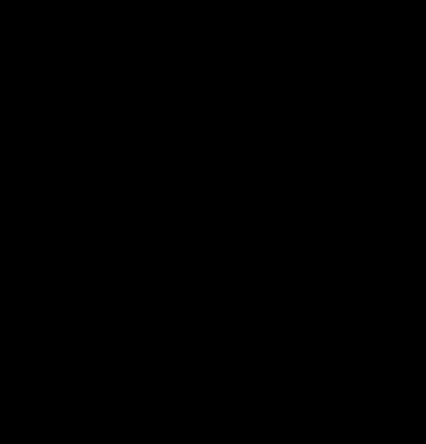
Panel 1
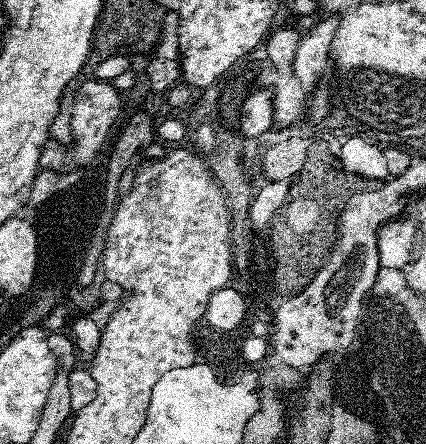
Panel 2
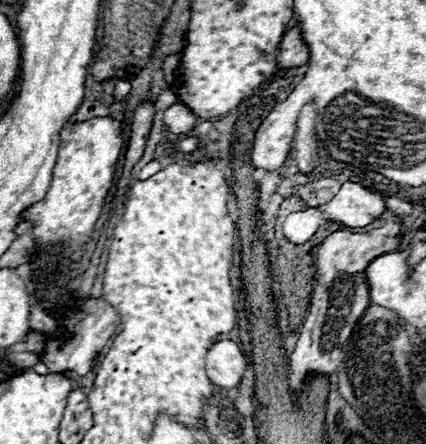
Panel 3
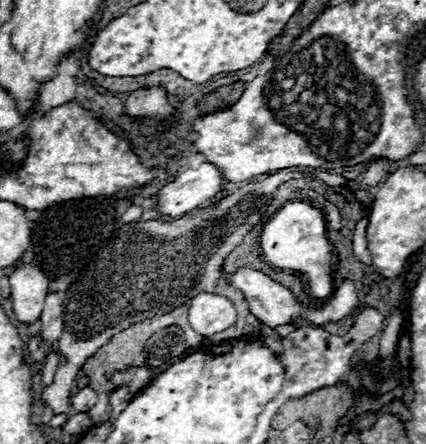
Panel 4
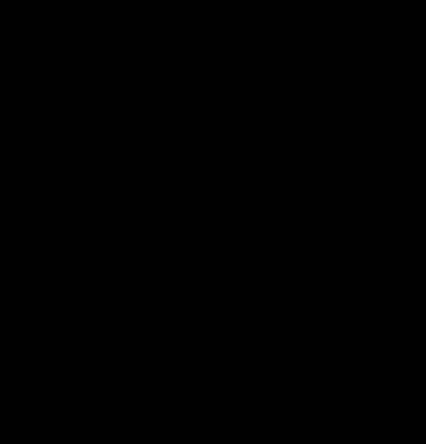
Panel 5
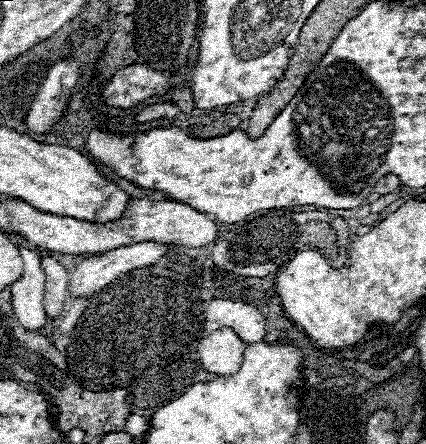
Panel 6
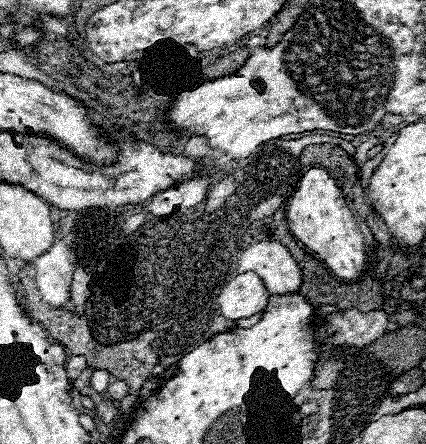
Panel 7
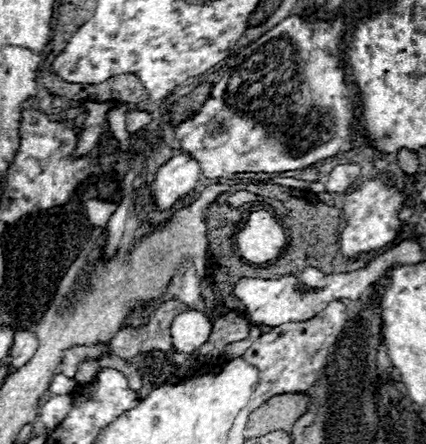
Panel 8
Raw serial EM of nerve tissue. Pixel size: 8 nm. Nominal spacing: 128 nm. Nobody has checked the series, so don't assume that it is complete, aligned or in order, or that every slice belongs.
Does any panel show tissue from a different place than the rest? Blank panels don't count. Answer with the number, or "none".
none

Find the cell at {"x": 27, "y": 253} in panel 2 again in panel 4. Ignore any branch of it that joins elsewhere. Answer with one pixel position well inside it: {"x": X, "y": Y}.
{"x": 8, "y": 234}

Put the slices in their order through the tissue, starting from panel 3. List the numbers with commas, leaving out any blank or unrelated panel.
3, 2, 8, 4, 7, 6

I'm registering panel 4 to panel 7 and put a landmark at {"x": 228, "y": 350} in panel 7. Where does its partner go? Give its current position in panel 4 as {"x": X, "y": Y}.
{"x": 203, "y": 363}

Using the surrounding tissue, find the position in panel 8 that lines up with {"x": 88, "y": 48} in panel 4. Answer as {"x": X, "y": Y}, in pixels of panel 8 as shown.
{"x": 38, "y": 65}

